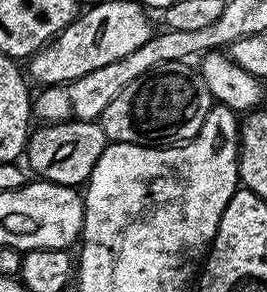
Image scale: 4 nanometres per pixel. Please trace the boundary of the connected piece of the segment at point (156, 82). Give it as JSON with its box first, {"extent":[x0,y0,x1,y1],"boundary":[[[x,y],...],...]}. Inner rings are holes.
{"extent":[101,67,213,147],"boundary":[[[160,67],[152,72],[146,73],[141,79],[129,83],[109,107],[105,107],[101,118],[101,124],[108,142],[120,141],[121,143],[133,143],[134,145],[146,145],[148,147],[170,147],[182,145],[191,141],[201,131],[201,127],[210,111],[213,98],[207,86],[203,84],[198,76],[186,73],[183,67]]]}

